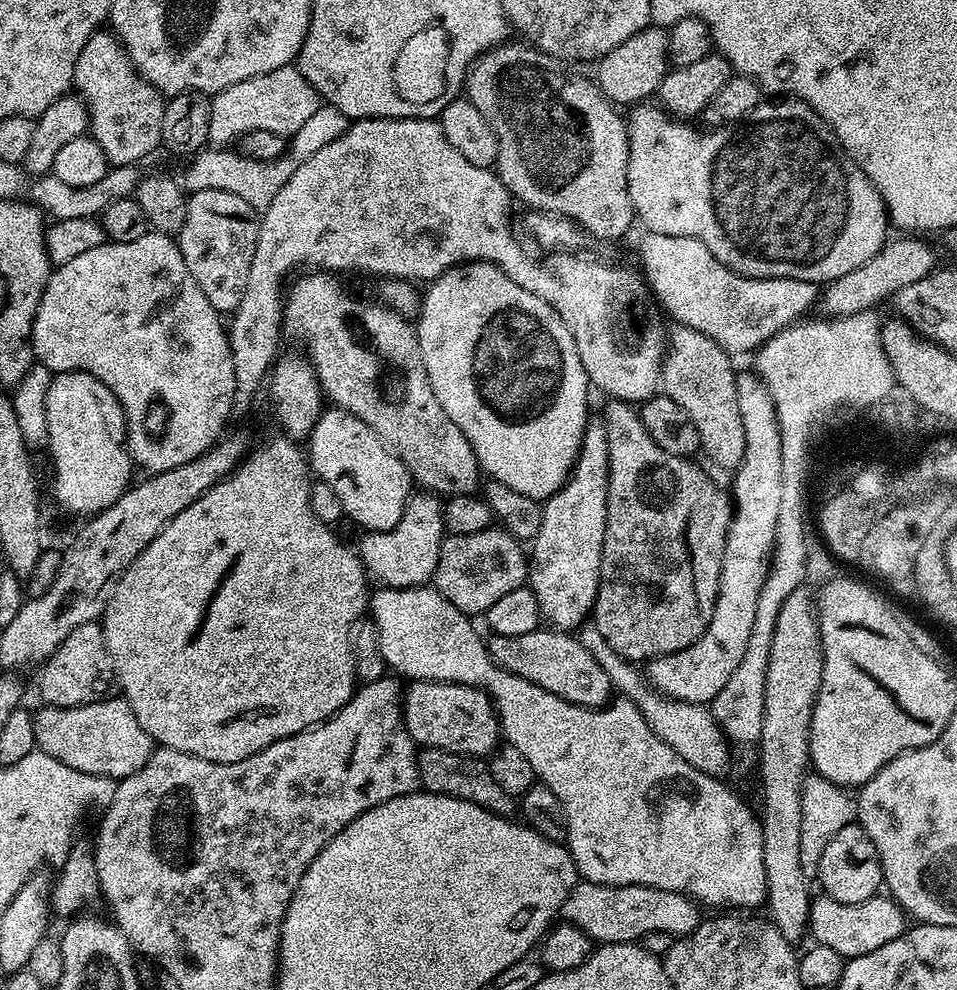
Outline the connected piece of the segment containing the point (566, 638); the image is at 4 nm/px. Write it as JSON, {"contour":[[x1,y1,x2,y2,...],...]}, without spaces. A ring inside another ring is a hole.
{"contour":[[541,626,530,634,492,634,487,637,486,643,492,661,499,668,526,678,526,682,542,686,542,690,550,690,550,694,566,702,587,708,603,708,613,699,614,689,610,682,610,674,606,674,606,670,598,666,594,654,590,654,590,650,582,646,579,638,567,631]]}

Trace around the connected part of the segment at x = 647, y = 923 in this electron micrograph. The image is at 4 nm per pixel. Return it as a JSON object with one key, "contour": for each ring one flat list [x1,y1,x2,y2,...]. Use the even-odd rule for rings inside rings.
{"contour":[[577,882,566,898,562,916,597,945,630,944,643,941,644,936,654,931,662,931,675,938,689,936,700,925,702,913,699,910,697,901,682,892,637,884,614,886]]}

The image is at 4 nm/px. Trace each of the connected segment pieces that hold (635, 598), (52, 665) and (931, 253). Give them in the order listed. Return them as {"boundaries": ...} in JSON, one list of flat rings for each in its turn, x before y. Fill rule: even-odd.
{"boundaries":[[[609,399,607,403,608,405,604,408,602,423,608,439,608,505,606,506,608,517,606,518,606,534,602,542,600,589,596,595,596,603,590,616,598,634,602,634,602,638,606,638,606,642,610,646,610,650,614,650,614,654,618,654,623,660,644,662,654,656,665,656,671,652,689,648,707,630,709,622,712,621,714,602,720,589,720,571,724,561,724,547,728,541,728,528,732,525,734,504,729,493,725,489,724,493,695,464,697,462,695,459,666,454,666,450,662,450,662,446,658,446,658,442,654,442,654,438,650,438,646,426,640,420,639,411,629,401]],[[96,622,70,630,70,634,66,634,66,642,62,642,58,650,54,650,54,654,50,654,50,658,39,665,38,672,41,701,59,708,86,706,90,702,109,699,118,684,103,627]],[[912,234,900,239,904,240,889,239,880,249,880,253,870,258,870,262,858,266,858,270,850,270,850,274,842,274,842,278,827,285,818,301,818,308,824,311,821,313,831,318,867,312,875,309,875,304,895,297,896,292,902,290,902,286,911,286,912,283,918,282,918,278,926,278,937,270,936,252,924,241,927,239,917,238]]]}

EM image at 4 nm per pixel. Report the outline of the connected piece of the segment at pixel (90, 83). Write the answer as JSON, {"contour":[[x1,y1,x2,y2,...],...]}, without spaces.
{"contour":[[97,30,82,46,82,54,78,54,78,62,74,62,74,78,72,88,78,93,88,108,88,127,92,139,102,146,102,154,106,154,109,165,130,164,139,165,157,147,162,144,162,114,166,97,154,85,146,82,140,76,140,71,132,65,128,51,120,43,115,32]]}

